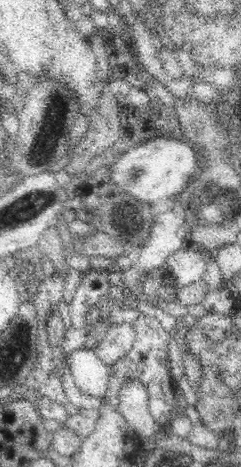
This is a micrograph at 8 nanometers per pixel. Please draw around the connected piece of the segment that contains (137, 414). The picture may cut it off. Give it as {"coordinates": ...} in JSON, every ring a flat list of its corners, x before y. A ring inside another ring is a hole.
{"coordinates":[[126,378,118,390,117,409,140,439,152,438,162,430,148,408,146,385,139,380]]}

